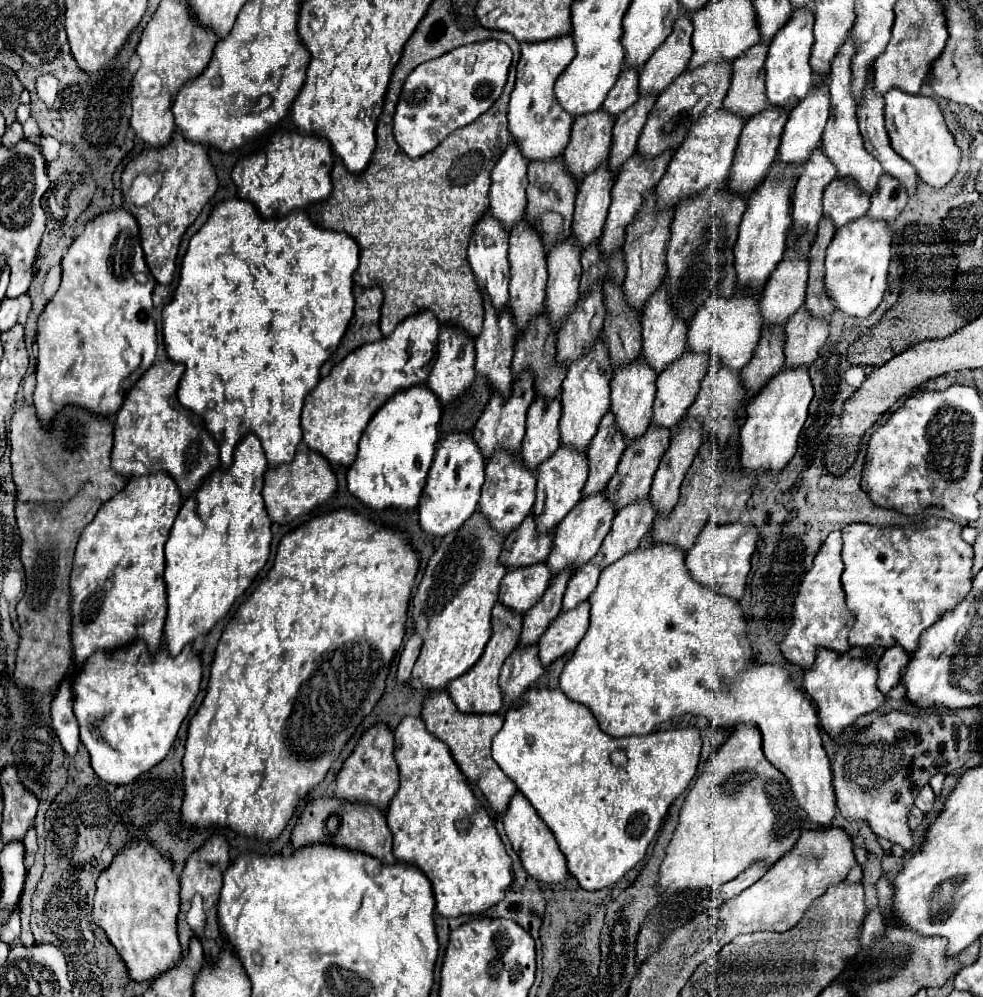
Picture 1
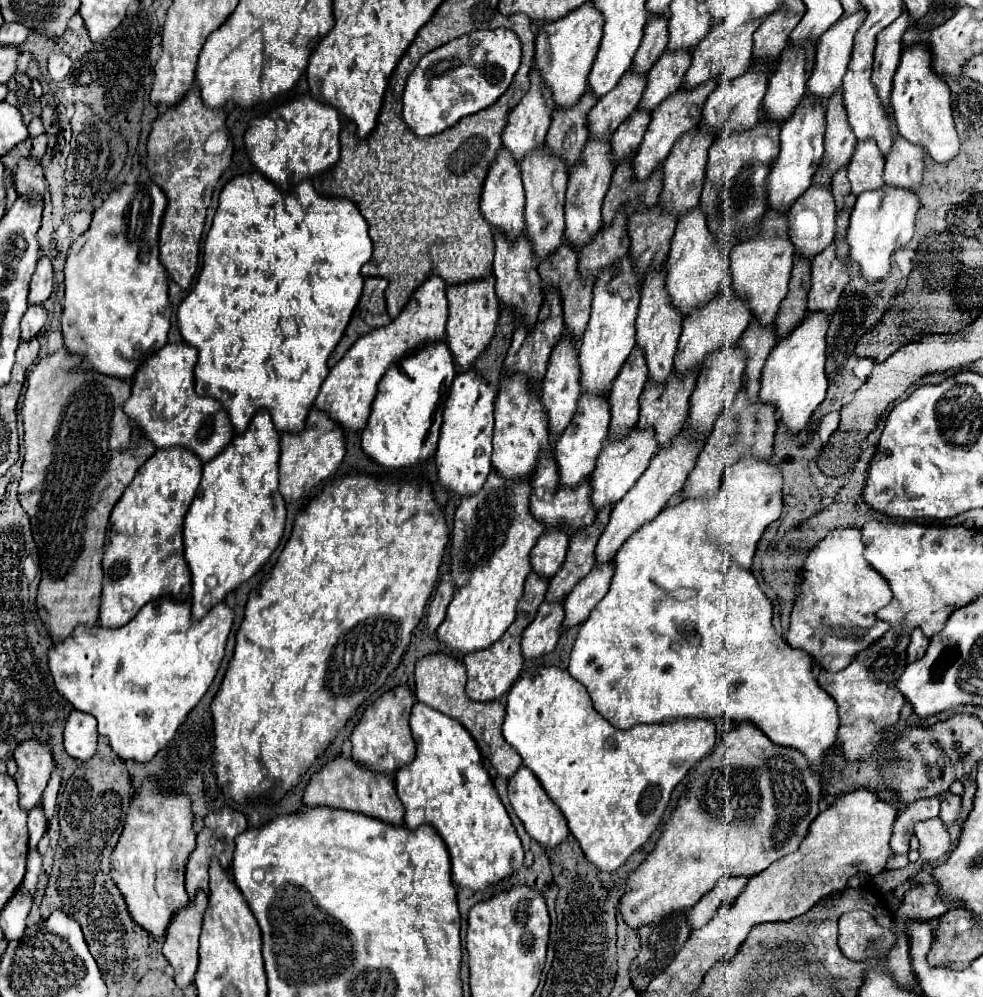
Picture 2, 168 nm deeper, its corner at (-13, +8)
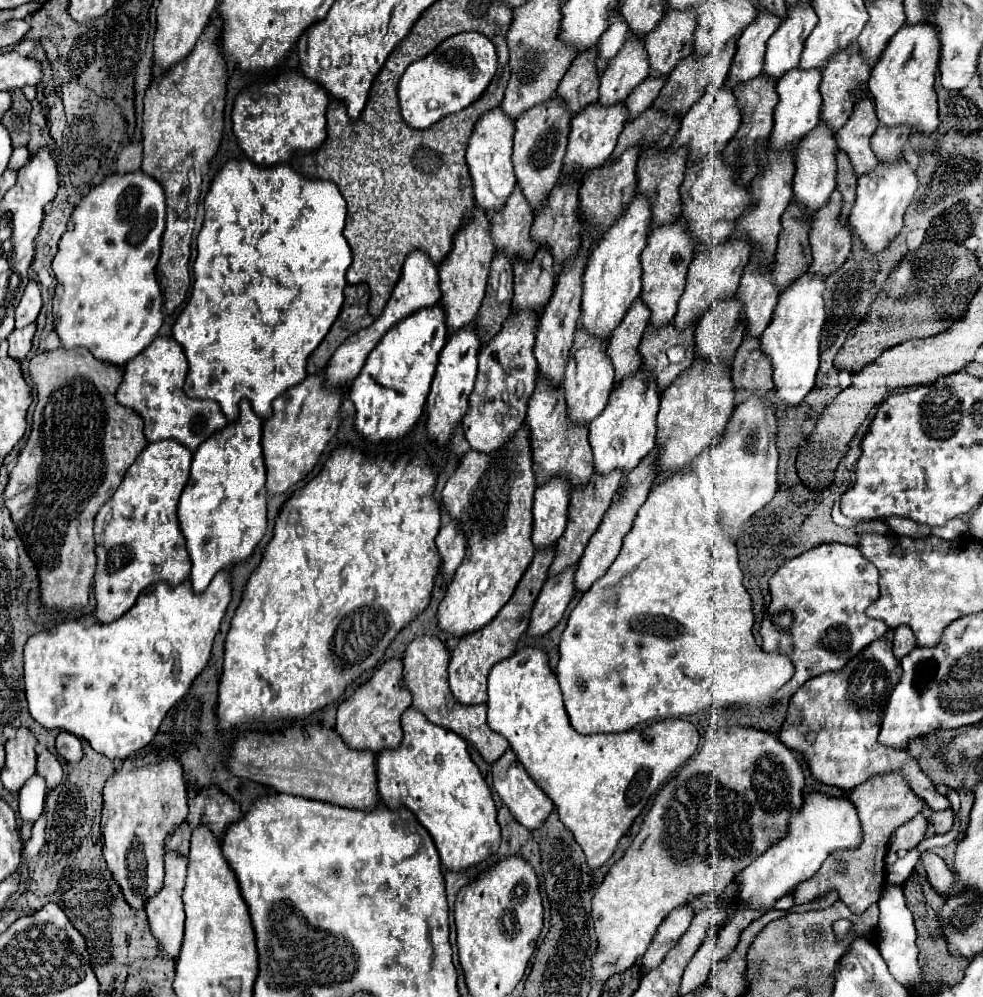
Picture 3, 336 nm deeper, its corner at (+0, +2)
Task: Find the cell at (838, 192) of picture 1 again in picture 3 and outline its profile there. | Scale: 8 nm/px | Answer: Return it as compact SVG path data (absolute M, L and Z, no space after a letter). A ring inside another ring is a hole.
M862 102L862 106L854 106L854 112L848 118L846 126L842 126L842 130L834 134L838 150L848 154L858 178L870 174L870 170L874 170L878 164L874 152L870 150L870 138L876 128L878 118L874 112L874 104Z

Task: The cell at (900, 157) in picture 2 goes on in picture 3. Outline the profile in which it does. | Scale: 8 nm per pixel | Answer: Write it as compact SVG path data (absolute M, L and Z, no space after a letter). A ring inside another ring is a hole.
M878 126L872 136L872 152L880 162L898 162L910 132L912 130L906 130L906 126L898 126L894 130Z

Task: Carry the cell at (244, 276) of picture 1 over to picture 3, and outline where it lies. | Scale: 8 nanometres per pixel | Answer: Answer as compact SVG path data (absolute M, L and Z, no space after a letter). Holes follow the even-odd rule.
M230 160L224 164L224 168L212 180L212 186L210 186L206 200L204 200L204 208L206 208L204 226L202 226L198 240L196 240L198 256L194 262L192 294L190 294L188 304L180 312L176 324L172 326L172 336L184 348L184 354L188 358L188 376L186 376L184 392L190 398L200 398L200 400L208 398L208 400L218 402L224 416L228 418L228 422L234 422L238 418L240 400L248 400L252 404L254 412L262 420L268 420L272 416L274 398L284 394L294 384L300 384L308 376L306 374L306 360L318 348L318 344L324 340L330 326L334 324L334 320L340 314L340 308L344 302L344 288L346 288L346 270L352 264L352 250L342 234L344 222L346 222L346 202L344 202L340 190L334 186L334 182L306 180L306 178L298 176L288 164L260 168L260 166L252 164L250 160Z

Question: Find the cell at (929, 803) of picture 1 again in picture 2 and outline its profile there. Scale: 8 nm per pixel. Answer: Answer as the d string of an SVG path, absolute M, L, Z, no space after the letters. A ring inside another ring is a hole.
M951 792L945 794L945 798L941 800L941 812L939 812L939 818L943 820L943 824L953 824L957 818L959 818L959 812L961 812L961 796L955 796Z

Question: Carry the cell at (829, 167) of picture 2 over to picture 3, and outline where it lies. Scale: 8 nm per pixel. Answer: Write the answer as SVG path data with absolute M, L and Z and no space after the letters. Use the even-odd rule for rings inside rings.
M854 44L842 50L826 70L822 70L820 94L822 94L822 122L838 132L852 114L850 106L850 82L866 82L870 72L858 62L858 50Z

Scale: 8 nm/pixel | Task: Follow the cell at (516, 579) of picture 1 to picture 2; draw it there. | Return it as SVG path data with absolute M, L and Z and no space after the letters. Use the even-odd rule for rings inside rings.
M543 532L531 552L533 570L545 578L555 576L565 560L567 546L569 536L563 536L563 532Z

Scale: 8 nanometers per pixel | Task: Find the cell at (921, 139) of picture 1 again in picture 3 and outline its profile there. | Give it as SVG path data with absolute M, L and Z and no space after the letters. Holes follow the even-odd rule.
M904 26L894 34L890 40L890 46L882 52L882 58L878 60L878 66L874 66L868 86L874 94L874 106L876 114L882 126L910 126L912 130L932 136L938 128L938 96L934 92L934 76L938 66L938 34L930 30L930 26Z

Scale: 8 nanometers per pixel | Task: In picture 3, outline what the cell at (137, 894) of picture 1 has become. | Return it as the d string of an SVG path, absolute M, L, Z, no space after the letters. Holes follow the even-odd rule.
M146 754L138 760L124 760L120 772L114 772L104 786L104 812L102 812L102 836L104 836L104 860L114 882L120 886L126 902L132 910L142 910L146 902L162 890L164 880L164 844L166 838L186 822L188 794L182 778L180 762L170 762L166 754Z

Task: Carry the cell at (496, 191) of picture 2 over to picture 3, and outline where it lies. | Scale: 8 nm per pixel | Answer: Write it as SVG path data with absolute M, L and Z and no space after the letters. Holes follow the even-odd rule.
M500 108L486 112L478 120L478 128L474 128L474 134L470 136L466 162L468 162L470 176L472 176L476 206L482 208L484 212L502 210L516 186L516 178L512 172L512 162L510 162L512 138L514 138L514 122L510 122L510 118L506 118L506 114L502 114Z

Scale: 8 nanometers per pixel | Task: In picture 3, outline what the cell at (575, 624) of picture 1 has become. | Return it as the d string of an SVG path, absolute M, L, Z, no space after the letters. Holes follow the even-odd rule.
M650 454L646 456L646 462L642 462L642 466L638 466L638 470L634 470L634 474L628 474L626 478L626 486L630 486L630 494L626 494L626 498L622 498L622 502L618 502L618 506L610 506L602 524L598 526L596 534L590 538L582 558L576 564L576 572L574 572L574 590L578 594L584 594L600 576L606 574L606 570L612 566L612 562L616 560L620 546L622 546L622 538L628 534L630 530L630 520L634 520L634 514L638 512L638 506L642 506L642 502L646 500L648 492L650 492L650 474L646 474L646 466L650 466Z

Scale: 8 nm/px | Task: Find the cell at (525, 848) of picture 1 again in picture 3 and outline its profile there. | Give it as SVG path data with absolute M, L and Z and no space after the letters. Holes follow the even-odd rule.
M506 750L504 758L500 758L500 762L496 762L492 766L492 774L494 774L494 790L498 792L498 796L502 798L504 806L510 810L510 814L528 830L538 830L542 828L542 824L548 820L550 812L554 810L554 804L550 802L550 798L534 784L534 780L528 776L528 772L522 768L522 764L516 760L512 750Z

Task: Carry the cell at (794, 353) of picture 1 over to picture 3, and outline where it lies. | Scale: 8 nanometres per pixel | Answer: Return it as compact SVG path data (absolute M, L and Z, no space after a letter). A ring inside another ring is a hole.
M832 192L828 204L812 216L812 230L810 230L810 250L812 250L812 264L810 274L826 280L836 274L842 264L846 262L852 246L848 226L838 222L838 210L842 200L838 194Z

